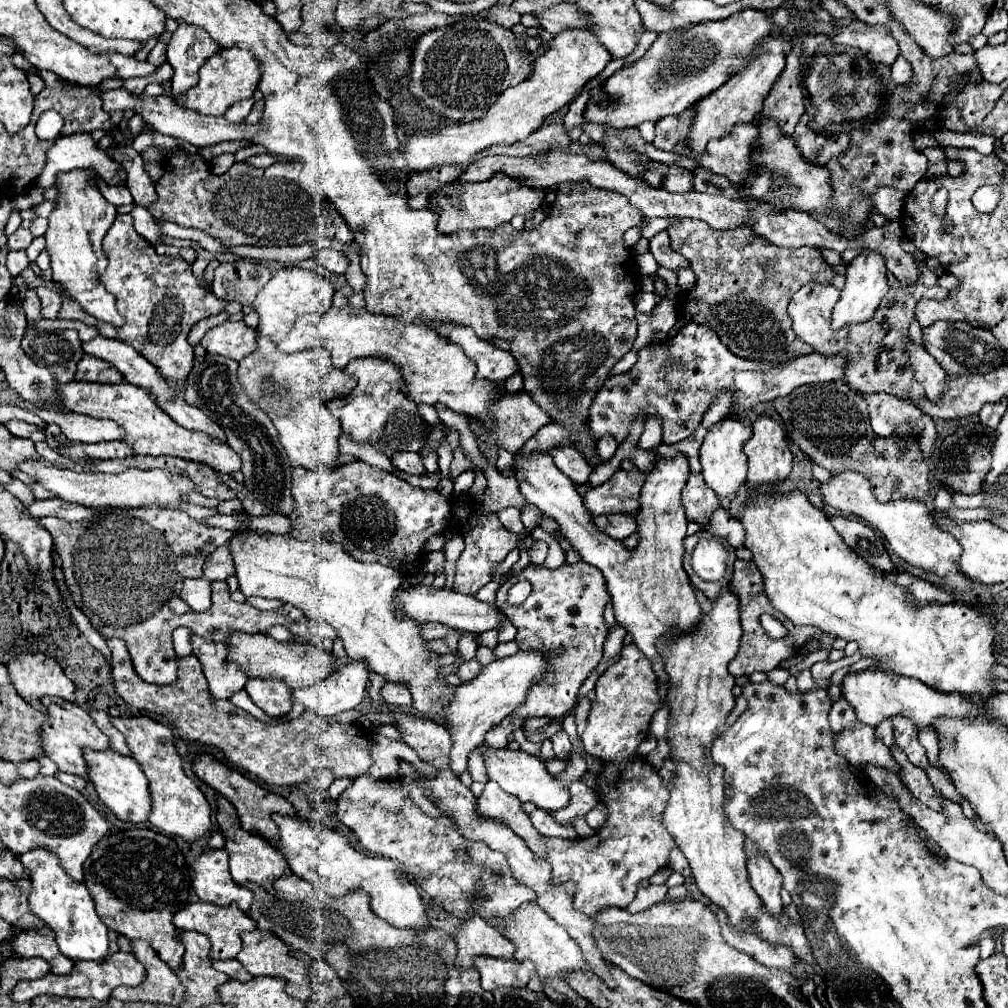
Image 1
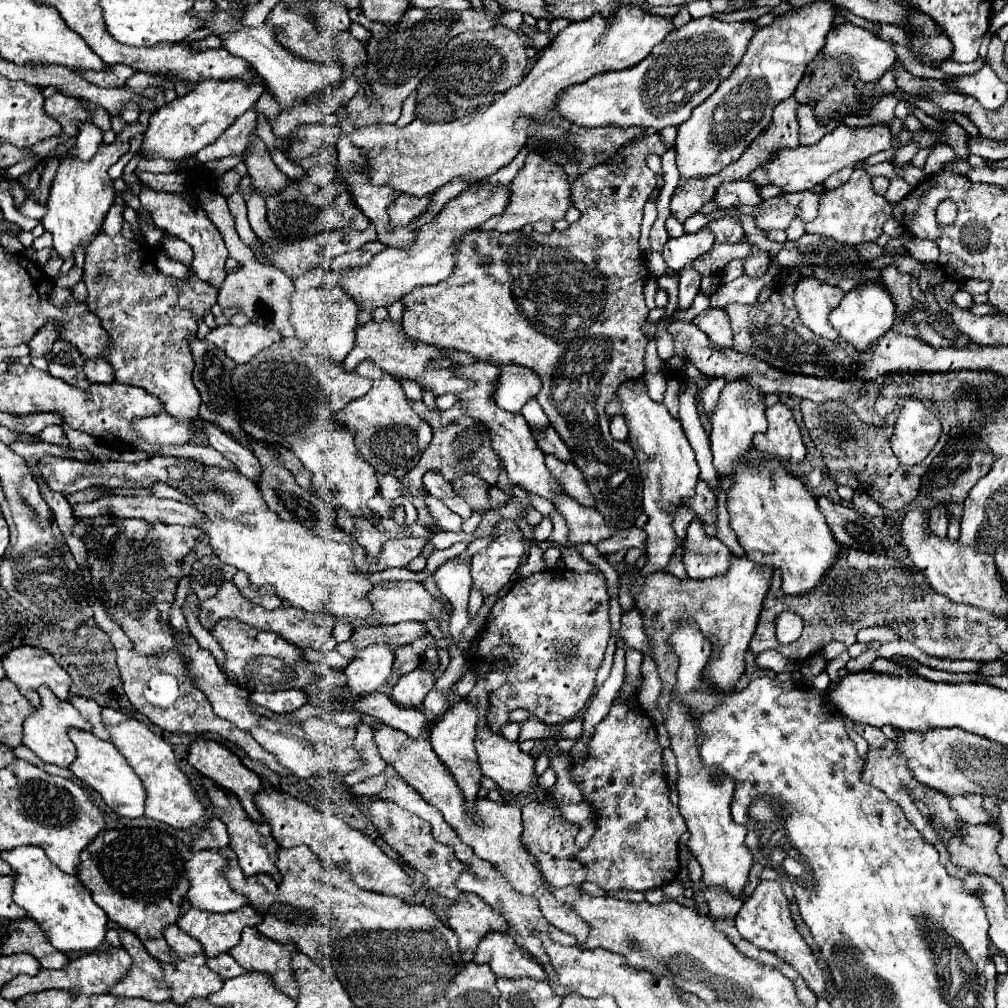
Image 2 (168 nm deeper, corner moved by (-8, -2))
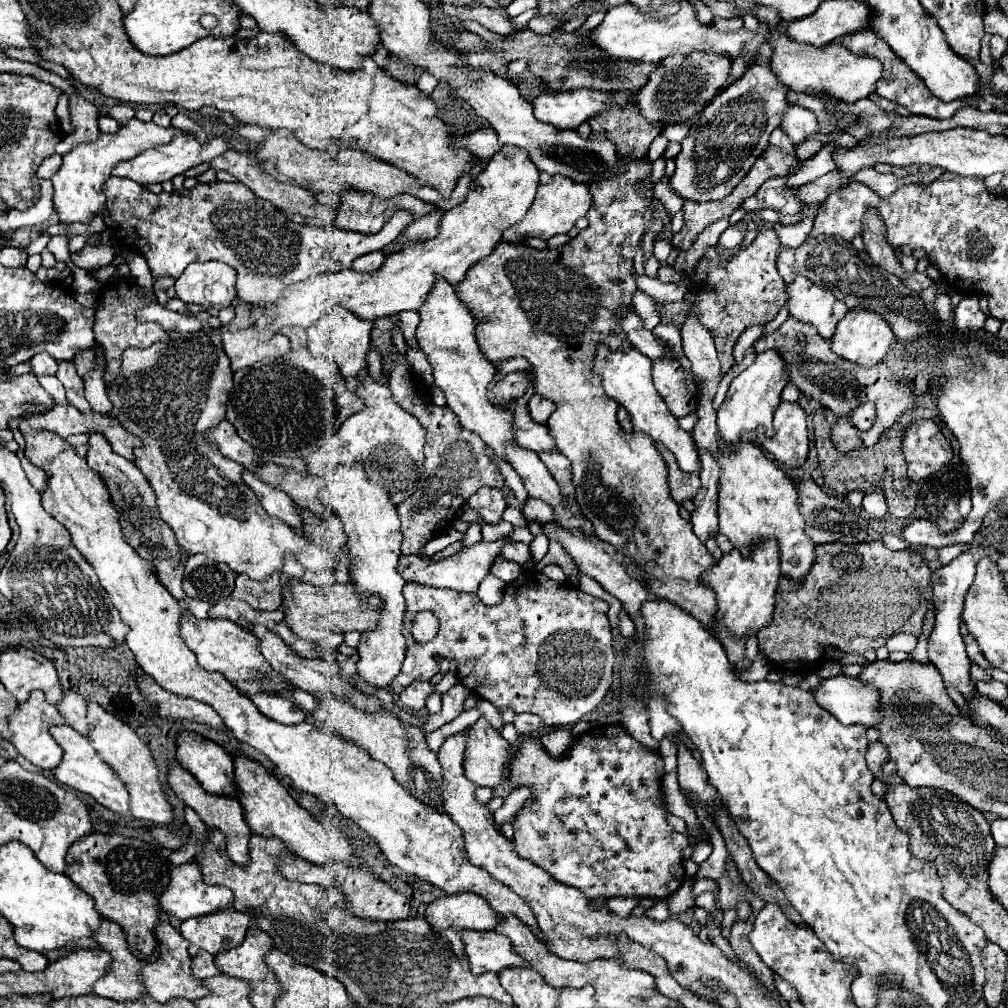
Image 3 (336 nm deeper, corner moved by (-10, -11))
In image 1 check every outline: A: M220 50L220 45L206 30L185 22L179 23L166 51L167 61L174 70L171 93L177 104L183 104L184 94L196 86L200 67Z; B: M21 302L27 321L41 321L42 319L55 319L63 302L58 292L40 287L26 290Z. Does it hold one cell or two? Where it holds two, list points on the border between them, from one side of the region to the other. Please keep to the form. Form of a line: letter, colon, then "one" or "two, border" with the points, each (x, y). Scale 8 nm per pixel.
A: one
B: two, border (36, 289), (35, 292), (40, 301), (39, 314), (42, 318)

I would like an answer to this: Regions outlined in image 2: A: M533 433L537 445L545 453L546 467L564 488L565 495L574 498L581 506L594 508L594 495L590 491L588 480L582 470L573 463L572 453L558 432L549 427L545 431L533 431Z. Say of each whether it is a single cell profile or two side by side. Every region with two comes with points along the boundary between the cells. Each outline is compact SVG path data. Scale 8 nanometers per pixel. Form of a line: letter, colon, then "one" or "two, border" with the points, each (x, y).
A: two, border (545, 454), (551, 453), (563, 461), (572, 463)

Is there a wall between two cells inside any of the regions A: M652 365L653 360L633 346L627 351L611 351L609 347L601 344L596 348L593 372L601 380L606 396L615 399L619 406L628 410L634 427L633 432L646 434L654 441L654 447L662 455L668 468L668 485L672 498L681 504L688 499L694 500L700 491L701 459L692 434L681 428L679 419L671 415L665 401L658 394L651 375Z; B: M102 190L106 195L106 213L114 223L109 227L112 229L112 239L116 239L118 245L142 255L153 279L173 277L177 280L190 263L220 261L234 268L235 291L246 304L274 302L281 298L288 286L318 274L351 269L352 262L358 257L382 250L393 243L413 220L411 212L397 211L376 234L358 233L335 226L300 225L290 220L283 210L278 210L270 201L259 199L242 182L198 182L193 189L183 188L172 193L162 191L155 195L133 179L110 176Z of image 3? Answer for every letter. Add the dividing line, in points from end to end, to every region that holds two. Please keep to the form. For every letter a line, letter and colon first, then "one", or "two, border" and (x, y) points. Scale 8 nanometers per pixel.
A: two, border (654, 442), (659, 441), (674, 456), (677, 464), (683, 470), (698, 472)
B: one

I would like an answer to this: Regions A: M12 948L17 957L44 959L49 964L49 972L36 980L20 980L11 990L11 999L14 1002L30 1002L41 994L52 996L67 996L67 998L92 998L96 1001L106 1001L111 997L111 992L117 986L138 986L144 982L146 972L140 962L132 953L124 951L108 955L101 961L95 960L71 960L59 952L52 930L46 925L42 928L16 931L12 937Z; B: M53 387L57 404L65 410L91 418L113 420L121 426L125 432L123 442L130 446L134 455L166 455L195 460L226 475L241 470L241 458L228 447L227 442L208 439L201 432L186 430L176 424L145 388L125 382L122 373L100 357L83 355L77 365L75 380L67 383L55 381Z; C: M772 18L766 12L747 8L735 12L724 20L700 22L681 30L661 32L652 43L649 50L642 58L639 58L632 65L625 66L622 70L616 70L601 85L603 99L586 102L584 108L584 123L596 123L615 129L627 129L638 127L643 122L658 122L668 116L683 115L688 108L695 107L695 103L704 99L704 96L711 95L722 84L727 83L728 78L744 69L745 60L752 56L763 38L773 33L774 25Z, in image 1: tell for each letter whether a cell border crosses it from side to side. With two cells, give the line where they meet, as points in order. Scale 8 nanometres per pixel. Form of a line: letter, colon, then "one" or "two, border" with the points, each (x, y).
A: two, border (75, 961), (68, 973), (59, 974), (49, 971)
B: two, border (75, 380), (100, 383), (124, 382)
C: one

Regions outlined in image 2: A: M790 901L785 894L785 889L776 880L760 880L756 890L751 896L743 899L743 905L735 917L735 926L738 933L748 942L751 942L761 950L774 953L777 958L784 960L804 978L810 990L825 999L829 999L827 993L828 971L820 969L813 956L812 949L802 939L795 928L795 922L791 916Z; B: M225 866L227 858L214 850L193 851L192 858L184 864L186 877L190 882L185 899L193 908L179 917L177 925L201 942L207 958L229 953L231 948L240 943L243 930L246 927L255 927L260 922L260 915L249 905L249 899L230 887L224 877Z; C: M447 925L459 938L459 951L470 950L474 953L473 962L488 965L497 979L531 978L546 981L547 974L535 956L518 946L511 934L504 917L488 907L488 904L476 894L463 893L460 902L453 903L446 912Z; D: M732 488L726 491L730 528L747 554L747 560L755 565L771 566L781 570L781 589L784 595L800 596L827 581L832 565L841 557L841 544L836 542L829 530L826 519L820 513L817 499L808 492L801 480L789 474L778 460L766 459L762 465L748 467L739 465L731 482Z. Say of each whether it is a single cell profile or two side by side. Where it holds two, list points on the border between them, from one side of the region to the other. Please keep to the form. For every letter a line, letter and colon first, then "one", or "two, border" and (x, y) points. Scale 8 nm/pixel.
A: one
B: two, border (248, 905), (242, 905), (233, 911), (224, 912), (193, 908)
C: two, border (508, 933), (500, 931), (488, 933), (478, 943), (474, 953)
D: one

